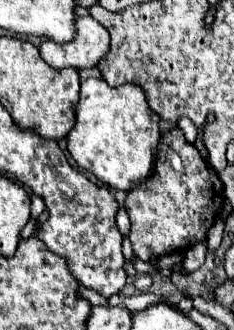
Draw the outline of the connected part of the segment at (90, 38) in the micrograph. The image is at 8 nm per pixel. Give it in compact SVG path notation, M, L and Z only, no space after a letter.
M92 17L78 19L78 37L74 37L70 45L50 45L50 41L42 41L40 45L42 59L54 69L94 69L108 51L110 35L106 27Z

